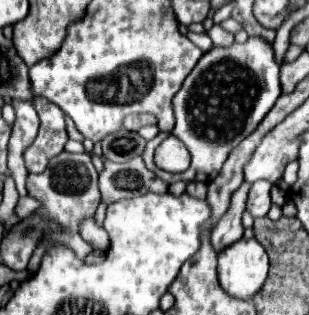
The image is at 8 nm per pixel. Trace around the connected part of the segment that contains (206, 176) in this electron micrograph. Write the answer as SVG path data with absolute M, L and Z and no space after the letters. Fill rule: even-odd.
M248 38L246 44L234 42L228 48L214 46L208 50L196 64L196 68L188 74L178 94L172 98L172 108L176 116L176 124L172 132L160 132L154 140L146 144L144 164L164 182L210 182L222 170L228 154L250 136L262 118L270 112L272 104L276 104L280 96L280 68L274 62L272 46L264 38ZM168 136L184 142L192 156L192 164L182 174L168 174L154 164L154 150Z

